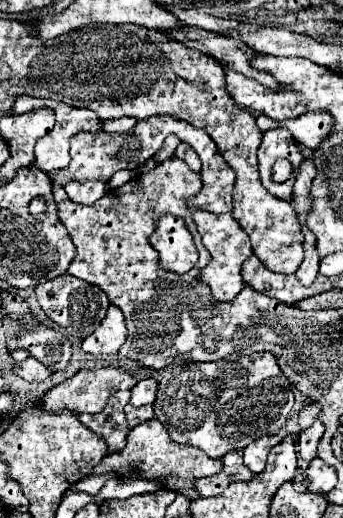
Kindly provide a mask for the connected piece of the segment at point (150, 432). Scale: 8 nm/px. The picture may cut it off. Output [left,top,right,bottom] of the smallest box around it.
[95,418,221,500]

